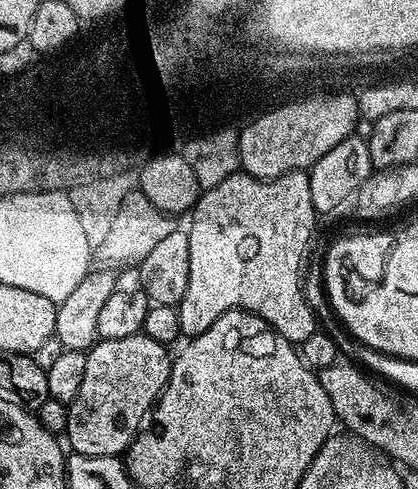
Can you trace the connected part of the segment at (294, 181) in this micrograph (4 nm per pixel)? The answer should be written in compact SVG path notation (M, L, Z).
M238 170L233 175L223 178L223 182L219 182L219 186L204 189L198 196L197 203L191 209L192 216L193 221L187 224L191 242L191 274L187 278L187 294L183 294L181 303L176 305L182 337L192 338L203 334L203 330L207 330L207 326L211 326L211 322L215 322L215 318L219 318L224 312L230 312L232 308L242 308L244 312L250 312L263 318L278 334L287 338L294 346L301 345L303 338L311 338L311 334L319 331L318 317L311 305L308 304L303 287L303 261L306 259L307 249L311 244L309 239L313 236L313 223L319 220L319 213L313 208L311 202L311 182L308 171L289 172L286 176L280 176L274 180L260 180L247 175L244 170Z

